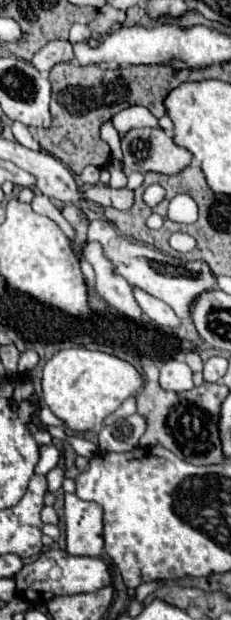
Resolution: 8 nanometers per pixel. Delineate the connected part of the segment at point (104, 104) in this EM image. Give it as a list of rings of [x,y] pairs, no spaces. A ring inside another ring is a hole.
[[[61,62],[51,70],[51,84],[53,84],[53,98],[51,98],[51,118],[53,124],[47,130],[29,128],[31,136],[55,158],[59,158],[63,164],[67,164],[75,174],[81,174],[81,170],[89,164],[103,166],[109,160],[109,146],[99,138],[99,126],[113,118],[119,110],[139,104],[151,110],[153,116],[161,118],[165,114],[163,98],[179,86],[181,82],[189,80],[201,80],[211,78],[209,68],[173,68],[173,64],[149,64],[149,66],[123,66],[115,70],[107,70],[101,66],[79,66],[73,62]],[[63,140],[71,140],[75,146],[73,154],[67,154],[61,148]]]

